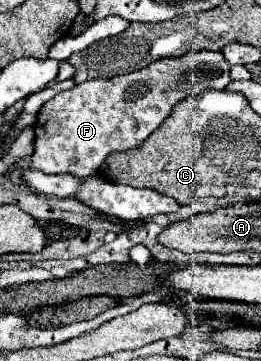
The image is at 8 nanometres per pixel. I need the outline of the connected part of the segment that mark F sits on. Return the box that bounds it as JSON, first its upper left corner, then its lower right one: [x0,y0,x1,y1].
[29,51,231,177]

